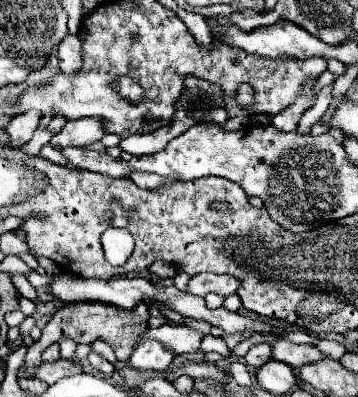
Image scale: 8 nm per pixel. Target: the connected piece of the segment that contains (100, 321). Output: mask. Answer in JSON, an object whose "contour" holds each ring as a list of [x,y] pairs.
{"contour":[[[64,304],[42,330],[42,338],[36,340],[32,346],[28,346],[24,364],[16,370],[16,376],[17,378],[34,378],[35,370],[42,362],[42,350],[62,338],[72,338],[78,344],[92,344],[96,340],[102,340],[114,348],[118,360],[128,362],[128,356],[140,342],[142,332],[148,328],[148,318],[150,314],[146,304],[138,304],[136,308],[130,308],[130,310],[112,308],[110,304]]]}

